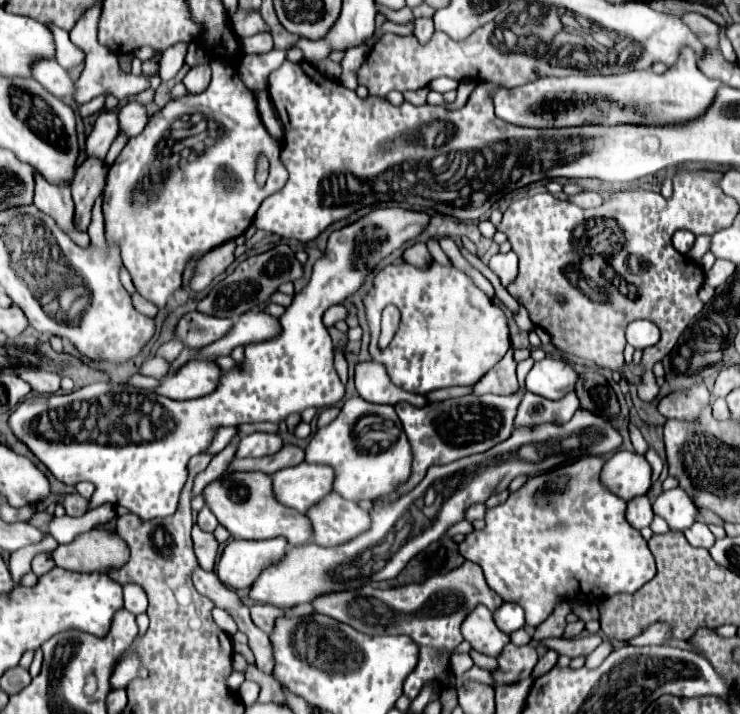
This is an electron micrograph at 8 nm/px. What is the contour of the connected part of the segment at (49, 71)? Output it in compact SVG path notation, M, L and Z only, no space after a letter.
M38 60L32 66L32 76L48 92L52 92L56 98L74 98L76 82L70 78L70 72L64 70L58 62L54 62L54 60Z

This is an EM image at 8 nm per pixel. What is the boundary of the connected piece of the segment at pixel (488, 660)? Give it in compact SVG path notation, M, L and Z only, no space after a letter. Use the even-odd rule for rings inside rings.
M473 649L469 652L469 655L471 656L474 664L480 668L488 671L494 671L498 667L497 660L495 658L480 654L480 652L476 652Z

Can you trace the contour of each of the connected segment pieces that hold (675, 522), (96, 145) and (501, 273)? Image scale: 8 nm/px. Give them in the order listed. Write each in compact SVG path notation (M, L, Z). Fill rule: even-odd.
M682 488L662 492L654 500L652 510L656 516L668 522L670 530L680 530L680 532L684 532L694 524L694 516L698 512L694 502L688 498L688 494Z
M104 110L98 116L98 120L96 120L96 124L88 136L88 142L86 142L88 156L104 158L116 136L118 136L118 112L116 110Z
M510 250L508 254L496 254L490 260L490 270L500 278L502 286L508 286L518 274L518 256L514 254L514 250Z

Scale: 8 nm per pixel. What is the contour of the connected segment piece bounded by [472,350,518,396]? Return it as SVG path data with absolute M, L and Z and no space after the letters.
M512 350L500 360L482 380L472 388L472 394L512 394L518 390L518 380L516 380L516 362L512 358Z

